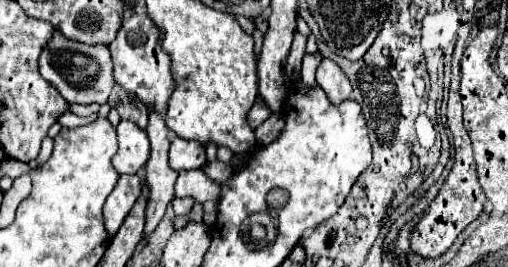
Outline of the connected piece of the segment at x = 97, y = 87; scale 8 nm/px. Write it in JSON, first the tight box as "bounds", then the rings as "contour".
{"bounds":[39,31,115,103],"contour":[[[55,31],[51,43],[43,49],[39,57],[39,71],[41,75],[55,87],[59,93],[67,99],[67,103],[107,103],[107,97],[111,89],[115,87],[113,83],[113,65],[111,65],[111,55],[109,49],[103,45],[81,45],[75,43],[67,37],[63,37],[59,31]]]}

